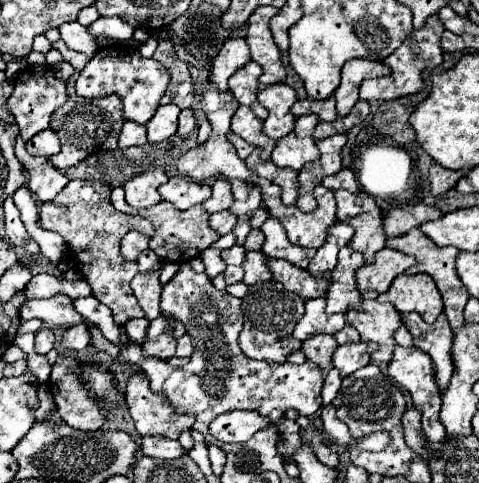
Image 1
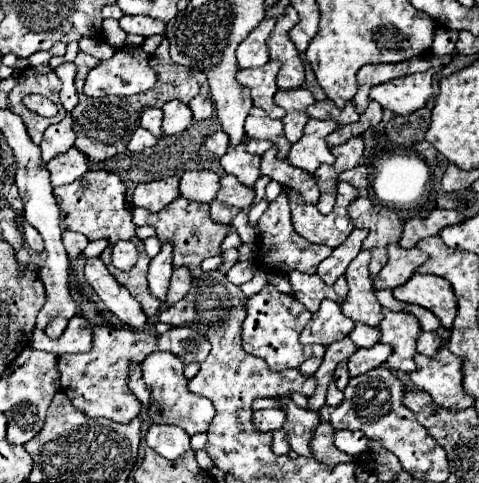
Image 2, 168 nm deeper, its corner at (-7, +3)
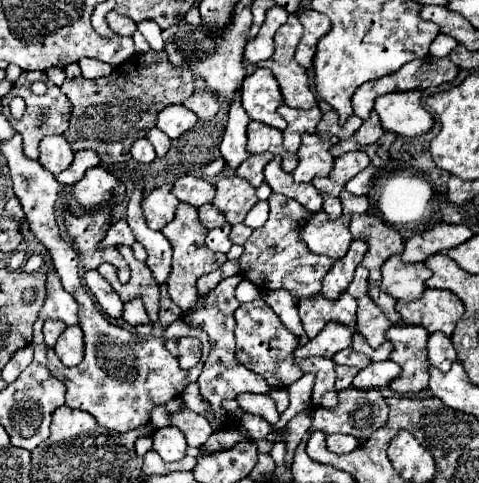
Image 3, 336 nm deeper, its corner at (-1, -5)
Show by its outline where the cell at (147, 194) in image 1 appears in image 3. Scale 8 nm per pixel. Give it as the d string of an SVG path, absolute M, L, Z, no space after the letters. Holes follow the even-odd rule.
M164 184L152 192L146 192L142 198L142 210L148 226L152 230L160 230L174 218L178 198L170 192L172 184Z

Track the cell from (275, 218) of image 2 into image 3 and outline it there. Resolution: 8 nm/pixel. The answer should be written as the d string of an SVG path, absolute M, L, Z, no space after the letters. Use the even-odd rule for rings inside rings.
M272 194L268 198L270 218L262 228L256 228L244 244L244 254L240 256L240 272L244 278L252 280L262 290L288 290L296 300L302 296L318 294L322 288L322 278L334 264L328 256L318 256L308 252L306 244L298 236L298 222L304 222L308 212L296 202L282 194Z

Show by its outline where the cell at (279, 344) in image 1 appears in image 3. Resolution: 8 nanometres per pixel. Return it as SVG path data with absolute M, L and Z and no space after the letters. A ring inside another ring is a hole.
M264 300L240 304L234 312L236 318L236 358L252 372L264 376L272 388L284 388L304 376L302 368L294 362L298 338L280 322L274 310Z

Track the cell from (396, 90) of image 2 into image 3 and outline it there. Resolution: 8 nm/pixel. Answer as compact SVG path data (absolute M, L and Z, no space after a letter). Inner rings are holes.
M422 90L394 92L380 96L374 102L374 110L380 116L384 130L396 132L400 136L418 136L432 128L432 116L420 104Z

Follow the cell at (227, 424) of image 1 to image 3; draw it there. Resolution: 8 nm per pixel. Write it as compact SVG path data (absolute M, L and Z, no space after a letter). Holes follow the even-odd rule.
M244 414L242 416L242 426L246 428L246 432L252 440L266 438L272 432L272 426L266 420L262 420L260 416L254 416L254 414Z

